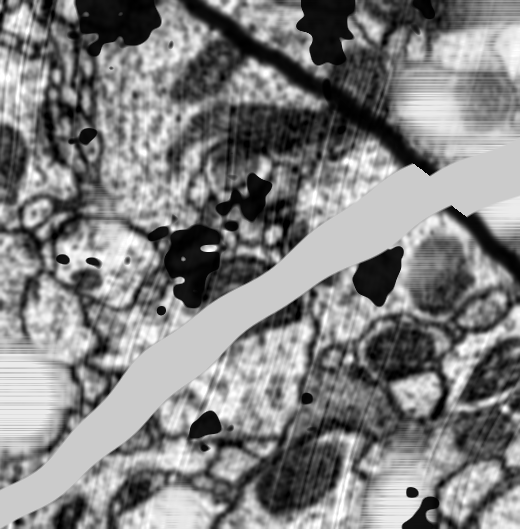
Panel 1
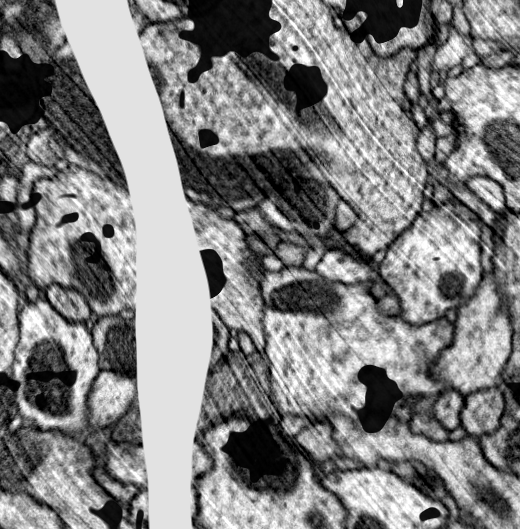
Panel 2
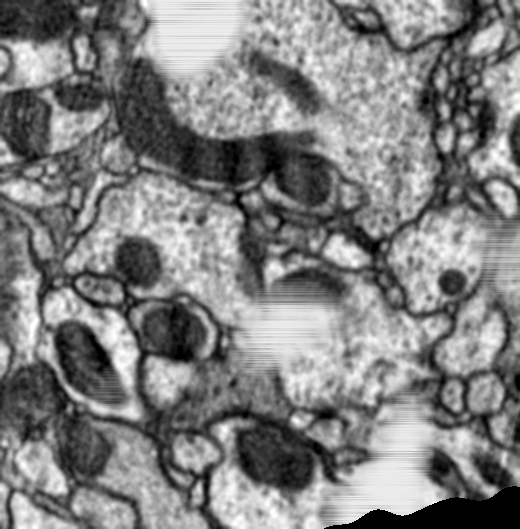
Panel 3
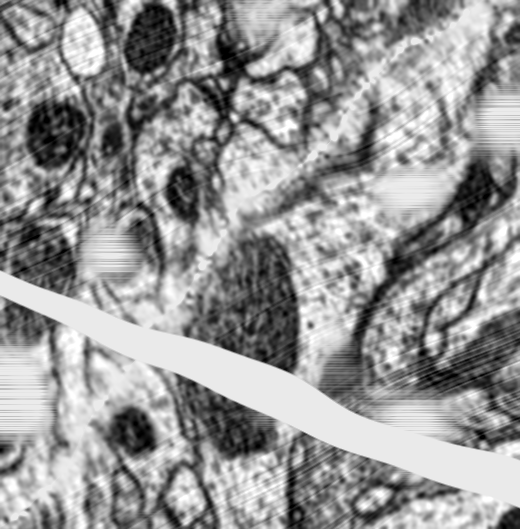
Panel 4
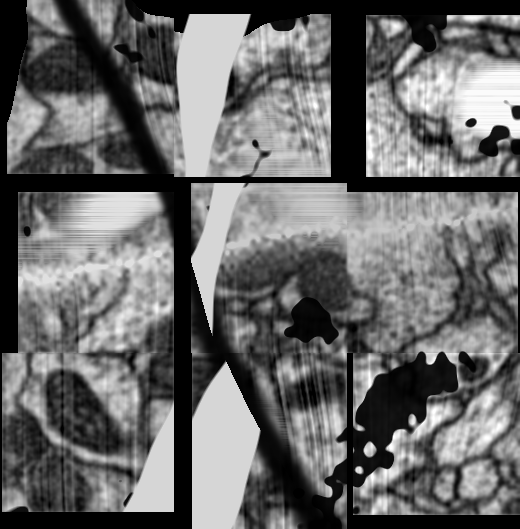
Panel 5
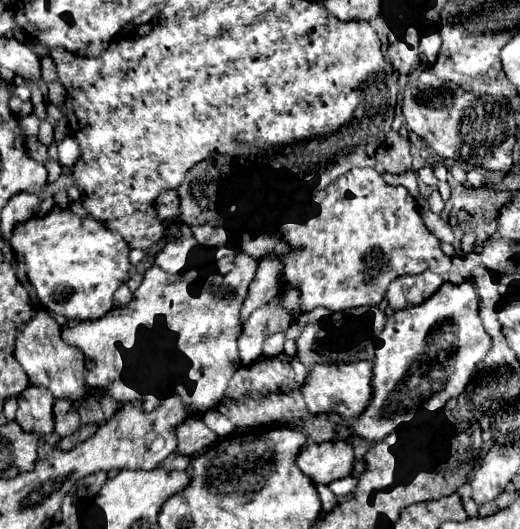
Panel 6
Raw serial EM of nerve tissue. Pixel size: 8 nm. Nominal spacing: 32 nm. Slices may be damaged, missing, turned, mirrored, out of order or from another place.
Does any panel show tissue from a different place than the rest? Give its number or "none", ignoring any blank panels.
4

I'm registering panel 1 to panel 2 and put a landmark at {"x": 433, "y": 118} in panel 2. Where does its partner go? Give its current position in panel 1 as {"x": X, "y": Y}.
{"x": 71, "y": 110}

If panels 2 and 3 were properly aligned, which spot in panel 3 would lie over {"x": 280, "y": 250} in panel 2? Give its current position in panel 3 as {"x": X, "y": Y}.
{"x": 282, "y": 232}

